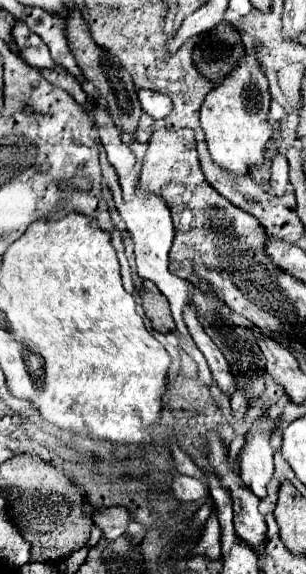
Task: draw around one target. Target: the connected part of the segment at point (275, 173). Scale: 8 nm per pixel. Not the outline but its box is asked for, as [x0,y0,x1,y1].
[270,154,288,196]

